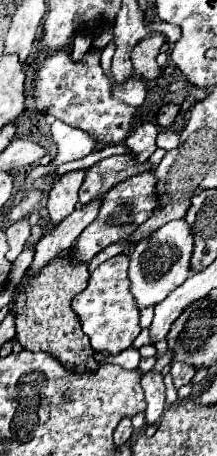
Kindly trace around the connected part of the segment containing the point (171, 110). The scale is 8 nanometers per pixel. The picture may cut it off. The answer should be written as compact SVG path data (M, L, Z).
M175 103L163 105L163 107L159 109L159 113L157 113L157 125L161 125L163 129L167 129L167 127L175 121L177 113L179 113L179 105L175 105Z

